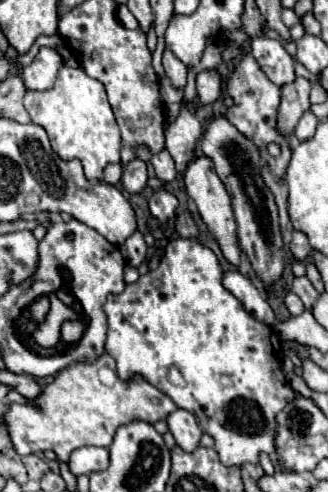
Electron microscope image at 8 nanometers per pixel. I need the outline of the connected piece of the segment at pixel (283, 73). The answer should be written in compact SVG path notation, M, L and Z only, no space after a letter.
M254 38L250 52L254 56L254 60L258 62L260 70L276 84L276 86L284 86L290 84L296 74L294 74L294 60L290 58L290 54L284 50L284 46L278 40L270 40L270 38Z

